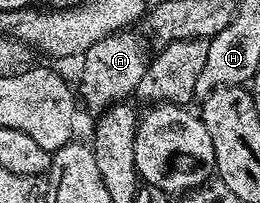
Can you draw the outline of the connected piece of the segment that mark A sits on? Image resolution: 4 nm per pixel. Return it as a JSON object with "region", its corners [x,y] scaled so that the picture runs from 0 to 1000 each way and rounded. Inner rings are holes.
{"region":[[[469,143],[438,153],[419,182],[373,202],[338,251],[319,256],[319,355],[304,369],[296,468],[342,542],[392,557],[442,507],[477,502],[492,478],[519,468],[519,429],[558,379],[558,340],[573,305],[573,251],[554,177],[519,143]]]}

